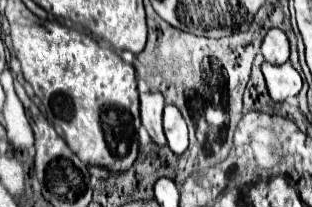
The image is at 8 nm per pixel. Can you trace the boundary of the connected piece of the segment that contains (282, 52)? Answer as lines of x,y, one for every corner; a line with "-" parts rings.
270,28
264,36
262,56
270,64
284,64
290,60
290,44
280,28

